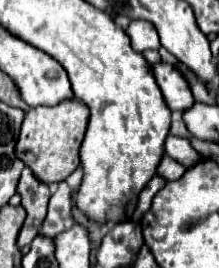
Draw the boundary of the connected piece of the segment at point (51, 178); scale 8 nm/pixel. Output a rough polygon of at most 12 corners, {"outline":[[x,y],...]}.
{"outline":[[82,102],[30,108],[16,156],[44,184],[80,164]]}

